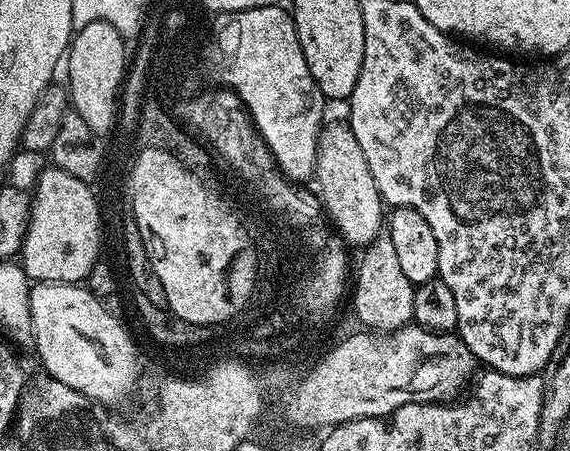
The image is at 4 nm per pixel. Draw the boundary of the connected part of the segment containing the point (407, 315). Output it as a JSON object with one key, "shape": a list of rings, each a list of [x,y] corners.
{"shape":[[[387,235],[377,237],[364,248],[365,253],[357,265],[357,282],[351,285],[351,299],[353,295],[353,309],[362,321],[364,328],[376,331],[381,335],[394,333],[404,325],[413,321],[413,308],[415,307],[415,286],[411,279],[407,279],[406,272],[399,264],[395,251],[395,243]]]}

